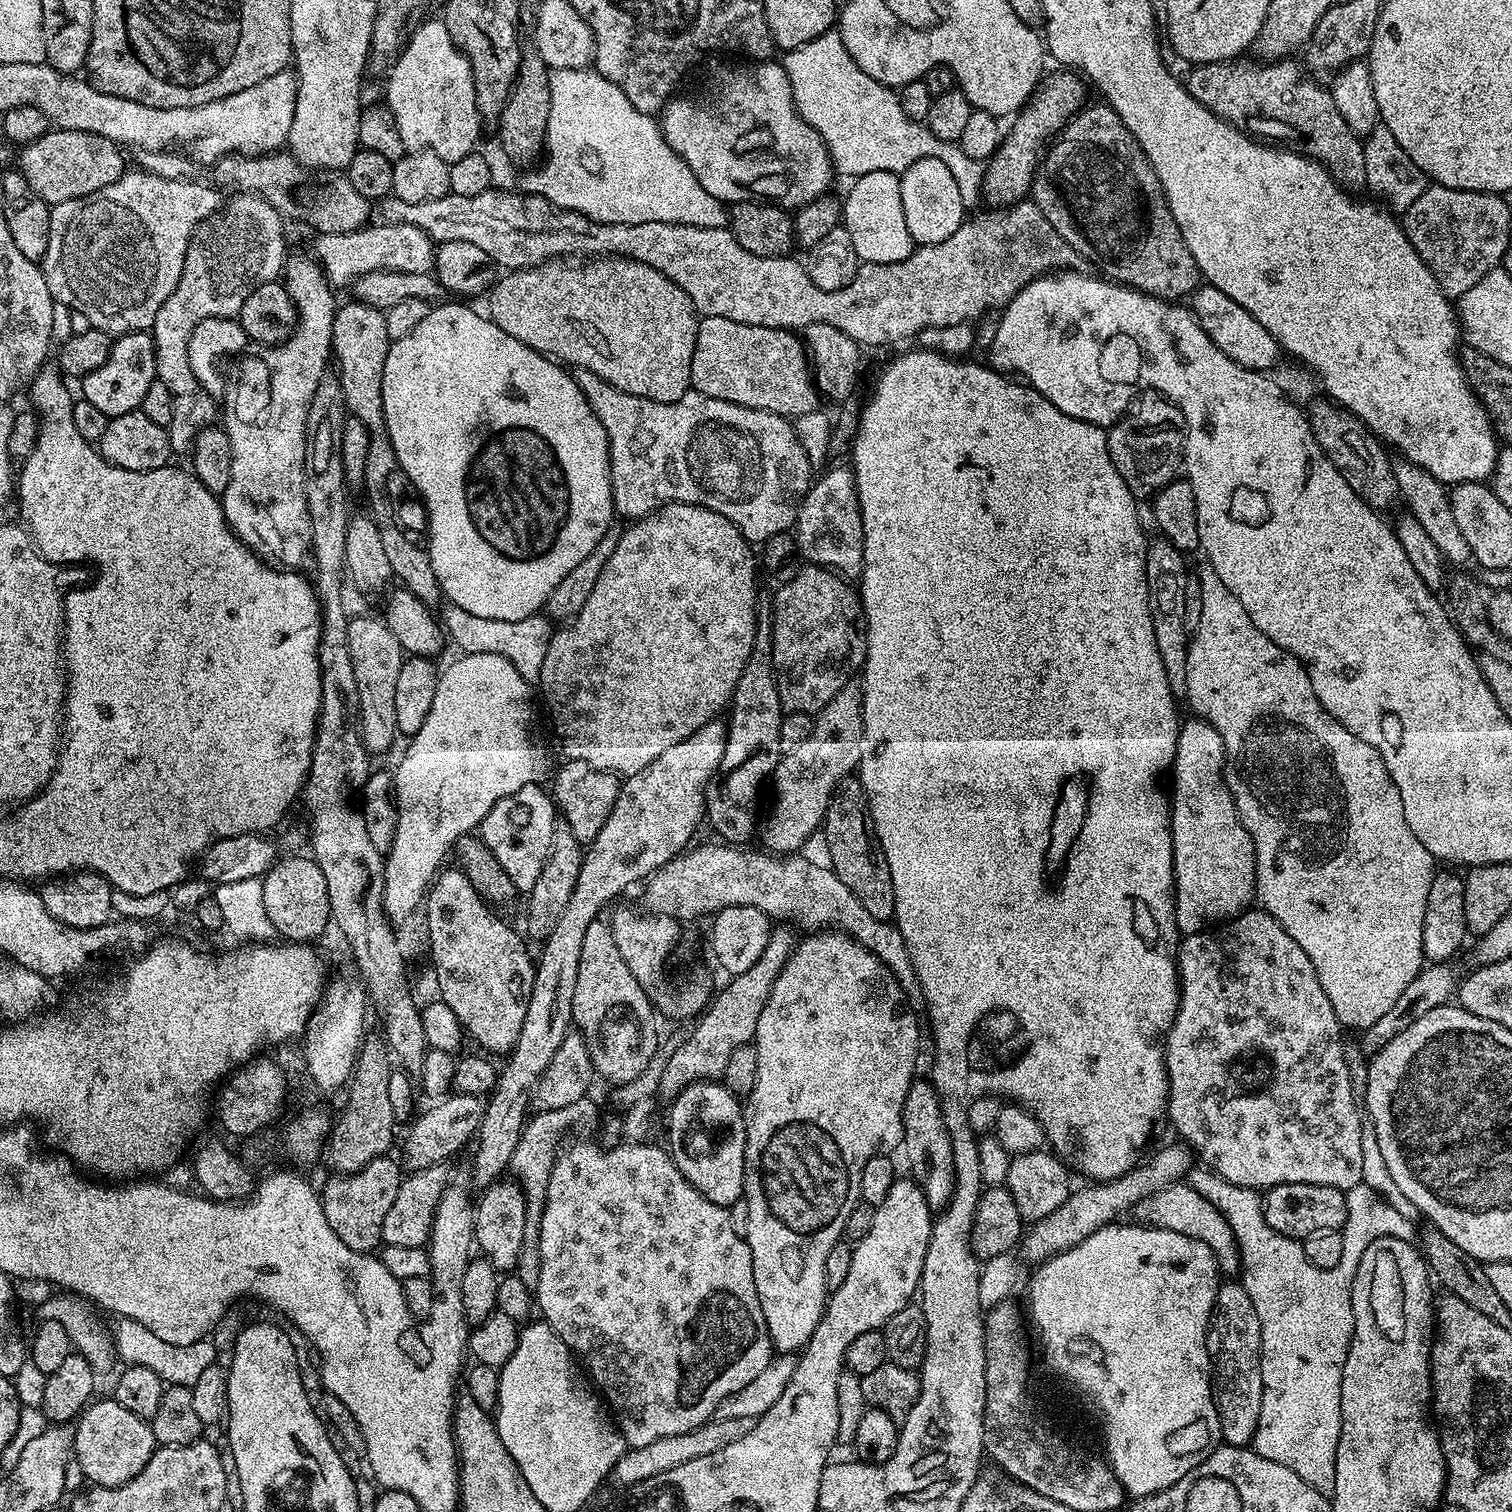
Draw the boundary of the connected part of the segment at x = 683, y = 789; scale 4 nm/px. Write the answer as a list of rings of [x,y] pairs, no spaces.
[[[717,718],[706,722],[706,726],[694,730],[690,738],[682,738],[678,746],[670,746],[670,750],[654,758],[654,762],[650,762],[646,770],[638,770],[638,774],[627,777],[621,783],[618,802],[614,802],[614,810],[610,818],[606,818],[606,826],[602,826],[598,838],[594,838],[592,843],[587,845],[582,870],[578,870],[574,894],[570,894],[566,910],[562,910],[558,922],[552,927],[552,932],[543,941],[544,949],[541,950],[540,956],[538,952],[538,959],[535,961],[536,977],[526,1006],[526,1022],[522,1024],[518,1042],[507,1057],[508,1065],[499,1069],[496,1086],[487,1097],[484,1117],[474,1140],[476,1162],[472,1166],[472,1180],[477,1184],[477,1189],[489,1188],[509,1171],[514,1150],[518,1150],[518,1138],[524,1133],[524,1125],[530,1116],[532,1091],[536,1089],[536,1084],[550,1066],[550,1062],[554,1062],[554,1054],[558,1054],[562,1042],[573,1027],[571,1006],[586,930],[601,915],[600,911],[613,903],[611,900],[615,896],[622,895],[635,880],[647,881],[652,873],[669,864],[675,856],[681,855],[693,843],[692,835],[699,830],[700,823],[703,825],[706,820],[704,792],[722,762],[722,750],[726,750],[727,737],[728,725],[723,719]]]

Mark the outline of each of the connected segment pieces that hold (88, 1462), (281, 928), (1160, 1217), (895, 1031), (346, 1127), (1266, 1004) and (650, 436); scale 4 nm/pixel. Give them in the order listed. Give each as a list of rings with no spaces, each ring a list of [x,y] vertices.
[[[114,1398],[93,1399],[80,1413],[74,1424],[72,1446],[75,1467],[80,1467],[89,1485],[98,1488],[117,1488],[130,1482],[150,1462],[158,1447],[151,1423],[118,1406]]]
[[[288,854],[288,857],[277,859],[262,878],[262,902],[266,906],[266,914],[270,922],[276,927],[277,937],[288,942],[316,942],[327,928],[330,928],[332,915],[330,914],[330,894],[326,894],[326,878],[322,870],[317,866],[311,855],[296,856],[300,854]]]
[[[1181,1182],[1164,1188],[1161,1192],[1155,1192],[1145,1200],[1139,1200],[1135,1204],[1135,1219],[1140,1222],[1147,1221],[1149,1225],[1166,1230],[1174,1230],[1178,1234],[1186,1234],[1186,1238],[1198,1238],[1214,1250],[1214,1258],[1218,1262],[1221,1273],[1228,1278],[1236,1278],[1240,1275],[1240,1247],[1236,1245],[1234,1230],[1230,1230],[1230,1224],[1216,1206],[1210,1206],[1208,1199],[1198,1190],[1194,1190],[1191,1183]]]
[[[816,930],[804,941],[795,945],[792,955],[778,974],[769,1000],[758,1017],[754,1043],[758,1054],[758,1082],[746,1098],[744,1109],[744,1129],[746,1130],[746,1154],[744,1155],[744,1194],[748,1203],[748,1235],[750,1254],[754,1262],[754,1286],[762,1306],[762,1318],[766,1318],[766,1330],[772,1339],[772,1347],[780,1354],[796,1354],[808,1343],[824,1313],[824,1305],[830,1295],[826,1286],[826,1254],[844,1236],[846,1218],[850,1210],[861,1203],[860,1175],[862,1166],[870,1158],[891,1153],[891,1148],[899,1149],[904,1138],[902,1110],[906,1094],[910,1090],[916,1072],[916,1059],[920,1056],[920,1024],[916,1016],[908,1012],[904,1001],[905,985],[901,984],[886,965],[870,950],[863,948],[847,933],[839,930]]]
[[[369,1035],[360,1047],[346,1090],[348,1098],[344,1110],[340,1116],[337,1115],[326,1141],[326,1160],[328,1156],[333,1173],[357,1172],[374,1158],[387,1156],[393,1151],[392,1139],[396,1136],[398,1121],[391,1109],[389,1082],[393,1067],[390,1058],[387,1041],[379,1035]]]
[[[1249,910],[1206,932],[1183,937],[1176,954],[1176,970],[1180,974],[1180,1005],[1164,1042],[1164,1065],[1168,1071],[1167,1123],[1176,1127],[1181,1141],[1192,1149],[1201,1165],[1207,1166],[1226,1182],[1243,1188],[1267,1190],[1276,1184],[1313,1184],[1334,1186],[1347,1190],[1362,1182],[1362,1108],[1357,1093],[1352,1091],[1353,1069],[1344,1057],[1344,1044],[1340,1041],[1342,1025],[1318,982],[1314,962],[1306,958],[1306,950],[1282,930],[1282,926],[1263,910]]]
[[[585,368],[575,369],[574,375],[586,402],[590,402],[590,410],[594,410],[598,422],[602,422],[602,426],[606,430],[608,453],[610,454],[610,478],[612,479],[612,506],[617,513],[625,512],[626,515],[632,516],[628,518],[643,518],[657,511],[662,502],[664,504],[697,504],[703,508],[714,510],[718,514],[722,514],[722,518],[734,522],[734,526],[740,529],[744,539],[756,546],[763,545],[764,541],[770,539],[774,534],[787,532],[795,525],[798,501],[801,499],[802,490],[807,489],[813,483],[814,466],[806,458],[806,450],[802,450],[796,437],[793,421],[789,417],[779,416],[766,410],[754,410],[718,398],[710,398],[695,390],[682,394],[682,398],[678,398],[678,402],[659,404],[650,398],[626,394],[622,390],[610,386],[602,378],[598,378],[598,374]]]

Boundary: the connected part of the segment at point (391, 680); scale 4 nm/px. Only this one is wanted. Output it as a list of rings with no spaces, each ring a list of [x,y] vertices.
[[[353,615],[348,621],[348,645],[354,662],[354,682],[358,682],[360,703],[360,737],[369,753],[384,752],[398,740],[394,711],[394,693],[398,683],[398,670],[402,670],[406,653],[383,619]]]

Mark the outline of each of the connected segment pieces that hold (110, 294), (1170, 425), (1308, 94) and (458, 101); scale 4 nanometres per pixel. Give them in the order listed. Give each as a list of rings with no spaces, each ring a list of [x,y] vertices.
[[[125,171],[118,182],[94,190],[82,198],[51,205],[50,242],[42,261],[46,286],[57,305],[86,314],[88,324],[115,338],[127,332],[146,332],[151,329],[158,310],[174,294],[182,278],[186,250],[192,235],[203,221],[215,216],[222,207],[222,199],[211,183],[195,184],[192,178],[167,180],[153,172]]]
[[[1144,394],[1107,429],[1108,453],[1126,486],[1137,498],[1155,497],[1160,489],[1177,479],[1184,454],[1184,416],[1177,404],[1159,394]]]
[[[1285,58],[1275,62],[1260,63],[1251,68],[1241,62],[1221,62],[1211,67],[1196,66],[1191,69],[1186,87],[1195,100],[1202,102],[1215,114],[1221,116],[1228,124],[1247,132],[1256,138],[1268,142],[1279,142],[1284,146],[1294,146],[1301,156],[1317,160],[1325,170],[1340,183],[1345,190],[1363,189],[1366,185],[1366,158],[1364,157],[1364,141],[1346,126],[1346,118],[1338,114],[1338,106],[1334,106],[1334,98],[1323,83],[1317,82],[1311,75],[1306,74],[1303,67],[1295,64],[1295,59]]]
[[[443,19],[428,20],[415,28],[416,25],[391,65],[386,103],[394,114],[394,122],[398,122],[398,134],[402,134],[405,149],[433,152],[450,165],[458,162],[458,158],[466,158],[466,154],[477,151],[479,145],[476,143],[480,140],[482,121],[474,94],[474,74],[470,62],[450,38],[450,30],[446,30]]]

